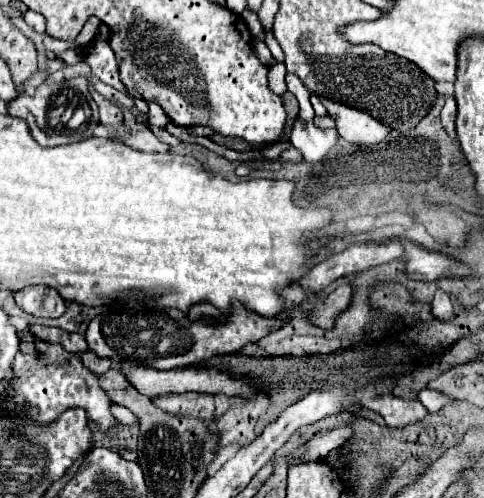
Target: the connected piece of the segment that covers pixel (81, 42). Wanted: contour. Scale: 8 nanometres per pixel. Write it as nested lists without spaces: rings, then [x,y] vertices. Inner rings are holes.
[[[88,18],[88,22],[84,24],[82,32],[76,36],[76,44],[78,46],[88,46],[94,40],[94,36],[96,36],[98,26],[100,26],[100,20],[98,18]]]

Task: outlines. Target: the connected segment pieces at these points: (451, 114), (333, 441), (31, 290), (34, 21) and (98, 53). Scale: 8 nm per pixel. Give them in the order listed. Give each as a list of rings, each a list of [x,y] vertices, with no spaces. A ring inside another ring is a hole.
[[[446,94],[446,104],[444,104],[444,108],[442,108],[440,118],[442,118],[442,124],[444,124],[444,128],[448,130],[448,134],[450,134],[452,138],[456,138],[456,130],[454,130],[454,120],[456,120],[456,100],[454,100],[454,96]]]
[[[340,426],[334,430],[326,430],[326,432],[318,432],[310,442],[302,444],[300,448],[294,450],[292,454],[292,464],[300,462],[300,460],[310,460],[310,458],[326,458],[332,450],[340,448],[350,436],[354,434],[354,426]]]
[[[28,286],[14,294],[16,304],[32,314],[42,318],[58,318],[66,310],[66,302],[54,288],[48,286]]]
[[[26,10],[26,12],[24,12],[24,20],[26,20],[26,24],[32,26],[36,32],[44,32],[44,30],[46,30],[46,20],[44,20],[40,14],[32,12],[32,10]]]
[[[96,40],[84,60],[90,64],[94,76],[98,76],[102,82],[110,84],[112,88],[126,92],[124,84],[122,84],[120,78],[118,78],[118,64],[116,64],[114,52],[112,52],[112,48],[110,48],[108,42]]]

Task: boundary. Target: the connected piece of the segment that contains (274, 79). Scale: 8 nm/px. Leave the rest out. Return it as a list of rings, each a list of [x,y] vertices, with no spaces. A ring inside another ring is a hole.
[[[274,64],[274,66],[270,66],[268,86],[270,86],[270,88],[272,88],[272,92],[276,92],[278,96],[282,96],[282,94],[286,92],[284,76],[286,76],[286,68],[284,68],[284,64]]]

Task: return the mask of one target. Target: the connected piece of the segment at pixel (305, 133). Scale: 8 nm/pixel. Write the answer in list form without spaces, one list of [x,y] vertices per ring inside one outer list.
[[[296,116],[290,132],[290,142],[302,152],[306,162],[320,162],[330,152],[330,148],[336,146],[336,136],[336,130],[316,128],[314,122],[302,122],[300,116]]]

